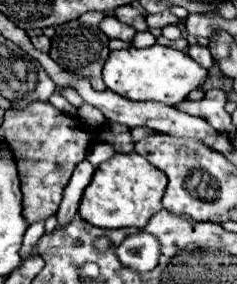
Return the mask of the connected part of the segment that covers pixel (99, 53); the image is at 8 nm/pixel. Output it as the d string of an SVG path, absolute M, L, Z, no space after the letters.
M72 20L68 24L60 24L56 26L56 34L52 36L52 50L50 56L64 64L64 68L72 68L72 72L80 72L80 76L92 80L92 88L96 90L104 90L104 82L102 82L102 66L110 54L108 50L108 42L110 38L100 32L100 28L90 28L80 24L78 20Z

